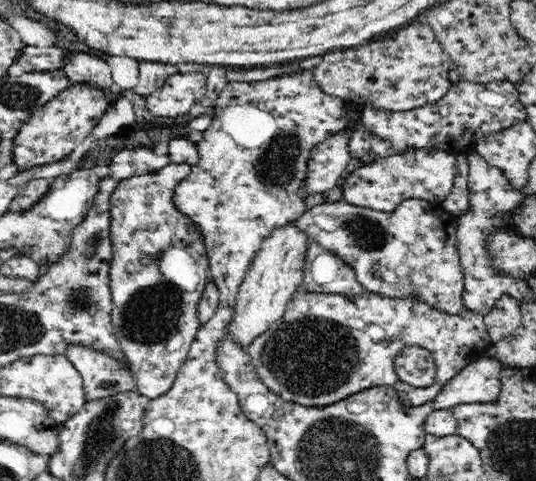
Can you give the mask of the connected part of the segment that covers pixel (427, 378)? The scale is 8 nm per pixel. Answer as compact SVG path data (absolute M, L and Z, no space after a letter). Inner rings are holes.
M404 346L395 358L395 370L404 382L416 388L429 387L437 376L436 360L423 346Z

